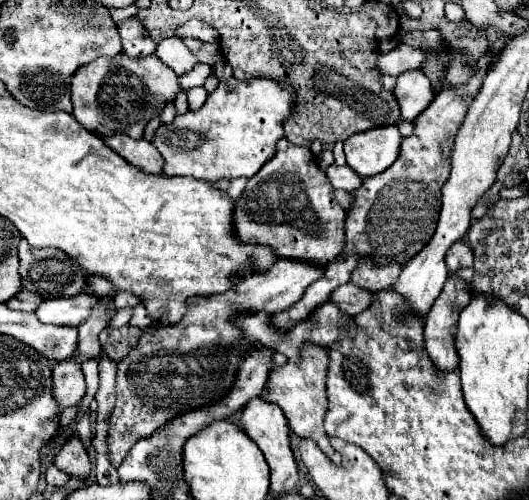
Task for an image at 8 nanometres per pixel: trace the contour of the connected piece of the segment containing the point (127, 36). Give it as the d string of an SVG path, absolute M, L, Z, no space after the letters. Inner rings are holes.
M129 17L121 23L117 23L117 27L119 27L121 41L123 41L123 53L127 53L131 59L155 53L157 45L147 35L147 29L143 27L143 23L139 23L139 19Z

